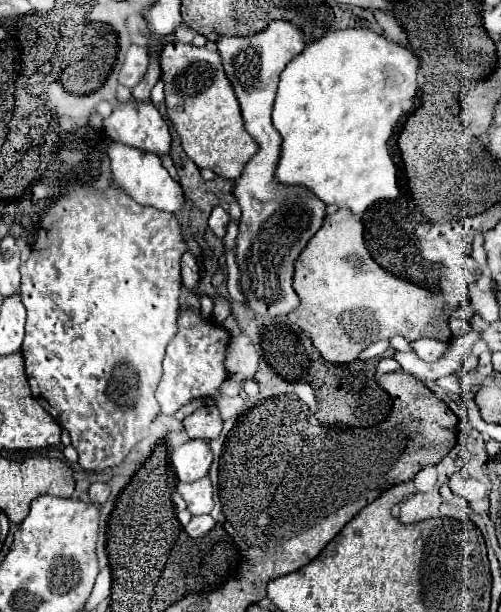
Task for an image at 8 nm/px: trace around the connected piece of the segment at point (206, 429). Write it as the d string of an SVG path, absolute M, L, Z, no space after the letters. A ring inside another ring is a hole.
M214 405L196 409L192 415L184 419L184 429L192 439L204 439L204 441L216 439L222 431L222 419L218 409Z

